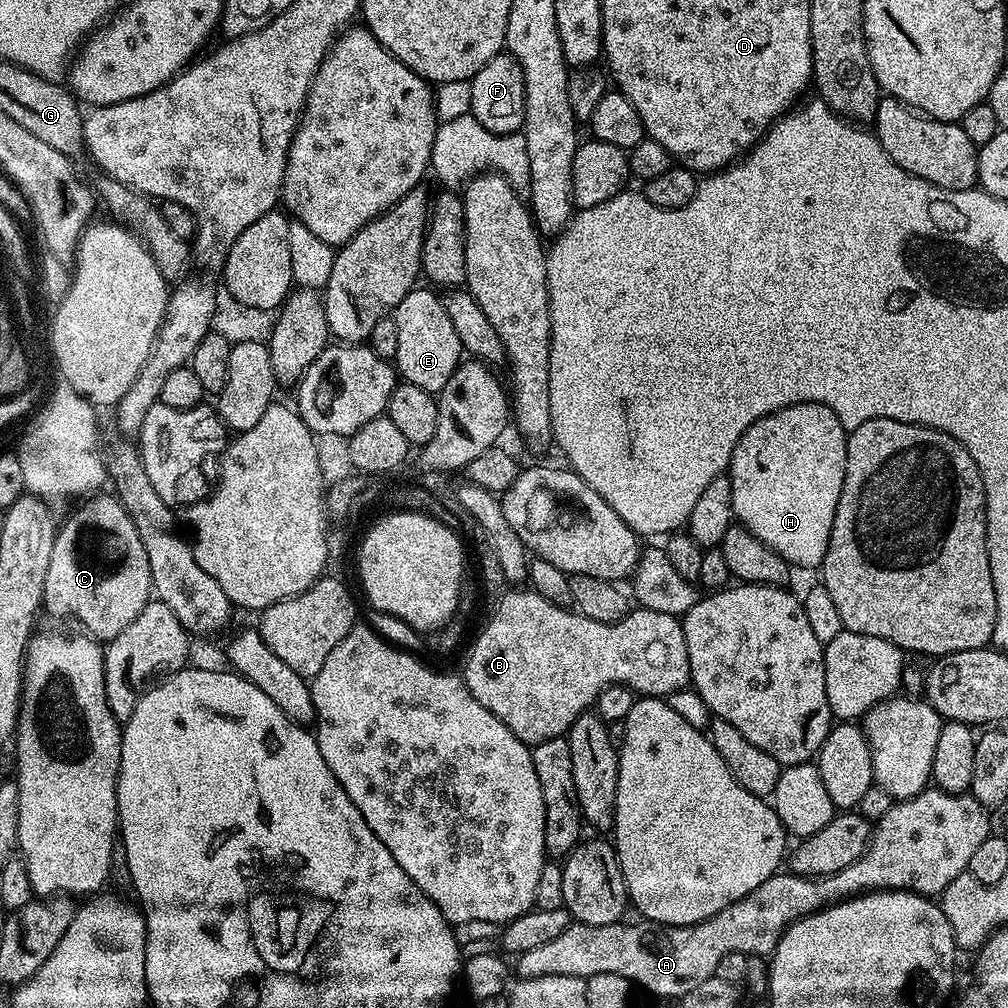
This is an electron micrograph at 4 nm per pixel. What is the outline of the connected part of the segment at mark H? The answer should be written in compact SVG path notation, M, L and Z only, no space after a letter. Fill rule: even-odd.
M792 404L788 408L770 413L769 416L763 416L761 420L755 420L744 431L742 438L738 438L738 446L734 446L734 454L730 458L726 473L730 478L730 486L734 494L734 517L738 524L746 530L750 530L750 534L754 534L754 538L758 538L758 542L770 546L770 550L777 552L788 565L796 567L797 564L800 568L819 569L823 565L824 555L828 549L830 530L834 526L834 514L838 510L838 498L842 494L842 482L846 474L847 449L848 433L845 432L842 422L838 422L834 410L821 404Z

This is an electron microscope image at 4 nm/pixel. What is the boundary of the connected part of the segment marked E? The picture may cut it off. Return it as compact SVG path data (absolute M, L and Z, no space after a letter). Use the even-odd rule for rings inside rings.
M417 286L410 294L406 294L406 298L402 298L402 302L398 302L394 313L398 326L394 367L403 383L438 394L461 365L462 349L458 342L458 330L454 330L454 322L450 322L450 314L446 314L443 299L439 295L436 297L431 287L428 288Z

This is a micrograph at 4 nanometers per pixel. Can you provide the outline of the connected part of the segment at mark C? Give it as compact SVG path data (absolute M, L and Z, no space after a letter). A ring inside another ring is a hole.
M96 494L85 499L84 504L65 524L59 525L54 538L54 550L50 550L50 570L46 570L43 611L56 620L77 620L84 624L83 631L100 642L114 639L147 606L154 589L150 578L150 562L146 550L142 550L142 538L115 495Z

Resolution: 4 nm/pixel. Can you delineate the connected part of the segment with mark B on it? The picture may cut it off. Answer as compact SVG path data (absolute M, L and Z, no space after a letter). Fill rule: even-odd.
M508 590L496 604L488 625L468 652L462 679L464 685L501 720L518 739L529 746L565 735L579 716L595 705L600 692L612 685L624 685L641 697L667 698L679 688L689 687L690 658L686 654L683 623L670 614L633 607L617 624L594 622L572 608L554 606L542 594L531 590Z

